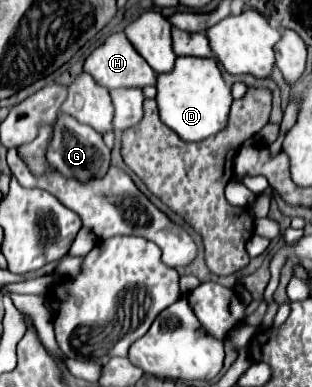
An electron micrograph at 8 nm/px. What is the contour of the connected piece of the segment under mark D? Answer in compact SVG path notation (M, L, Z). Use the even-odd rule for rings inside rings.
M179 57L175 71L157 77L157 105L161 121L183 141L201 141L227 127L233 97L215 59Z

